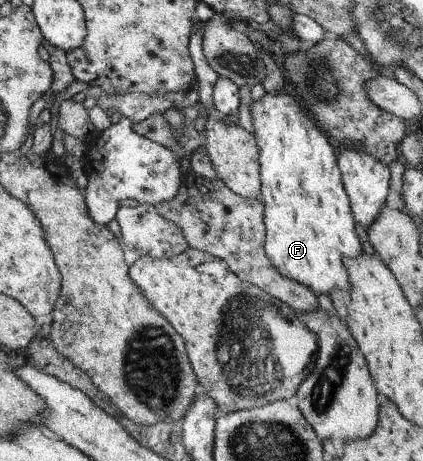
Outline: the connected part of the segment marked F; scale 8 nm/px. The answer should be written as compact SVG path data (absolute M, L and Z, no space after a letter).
M282 90L264 92L260 99L252 100L249 114L258 150L264 253L280 275L305 285L314 295L329 295L334 288L347 290L341 259L356 257L362 250L341 182L336 149L312 117Z

